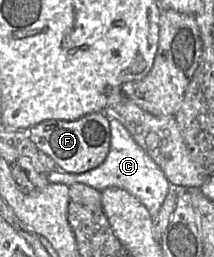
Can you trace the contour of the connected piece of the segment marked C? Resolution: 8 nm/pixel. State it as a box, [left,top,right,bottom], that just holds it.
[49,118,171,218]

